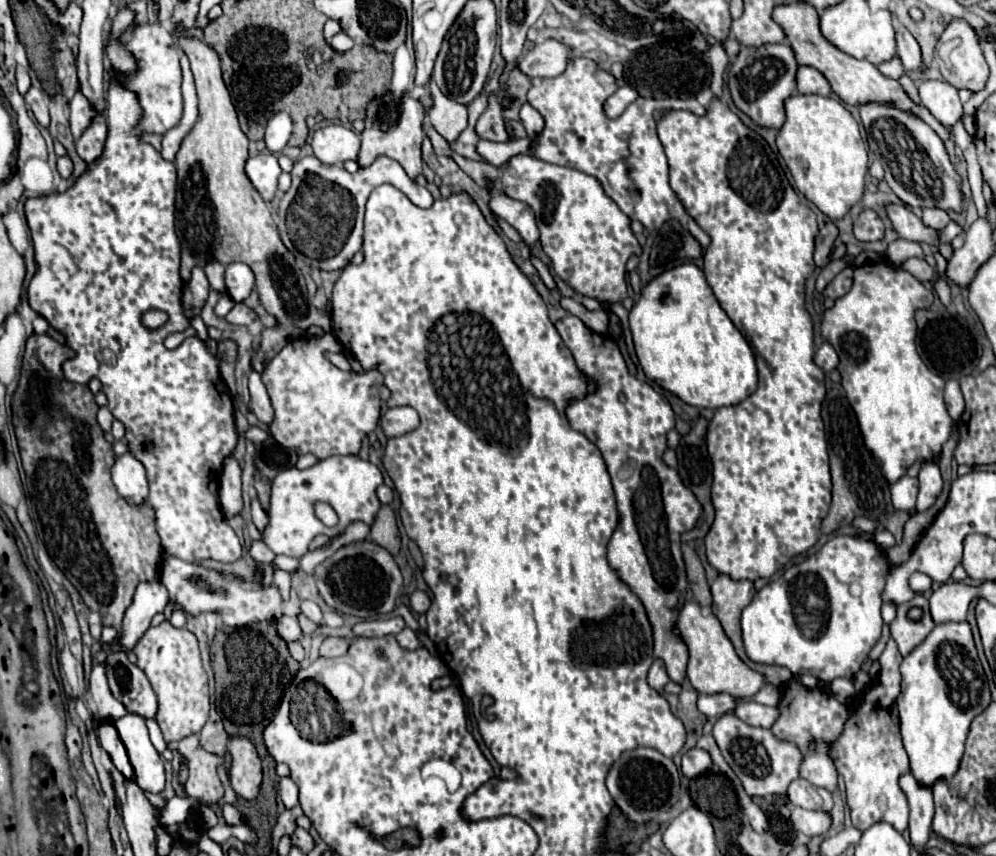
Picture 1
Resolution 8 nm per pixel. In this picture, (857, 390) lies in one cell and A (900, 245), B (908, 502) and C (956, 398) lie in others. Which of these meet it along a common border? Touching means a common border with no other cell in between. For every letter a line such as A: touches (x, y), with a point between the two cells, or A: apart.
A: touches (891, 264)
B: touches (898, 479)
C: touches (945, 404)

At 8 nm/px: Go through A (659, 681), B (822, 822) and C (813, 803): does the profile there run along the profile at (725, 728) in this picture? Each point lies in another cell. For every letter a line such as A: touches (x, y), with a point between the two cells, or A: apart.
A: apart
B: apart
C: touches (789, 785)

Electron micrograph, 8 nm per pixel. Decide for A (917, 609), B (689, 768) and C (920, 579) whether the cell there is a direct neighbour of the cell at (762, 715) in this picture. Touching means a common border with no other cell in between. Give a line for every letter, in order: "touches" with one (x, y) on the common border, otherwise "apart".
A: apart
B: apart
C: apart

